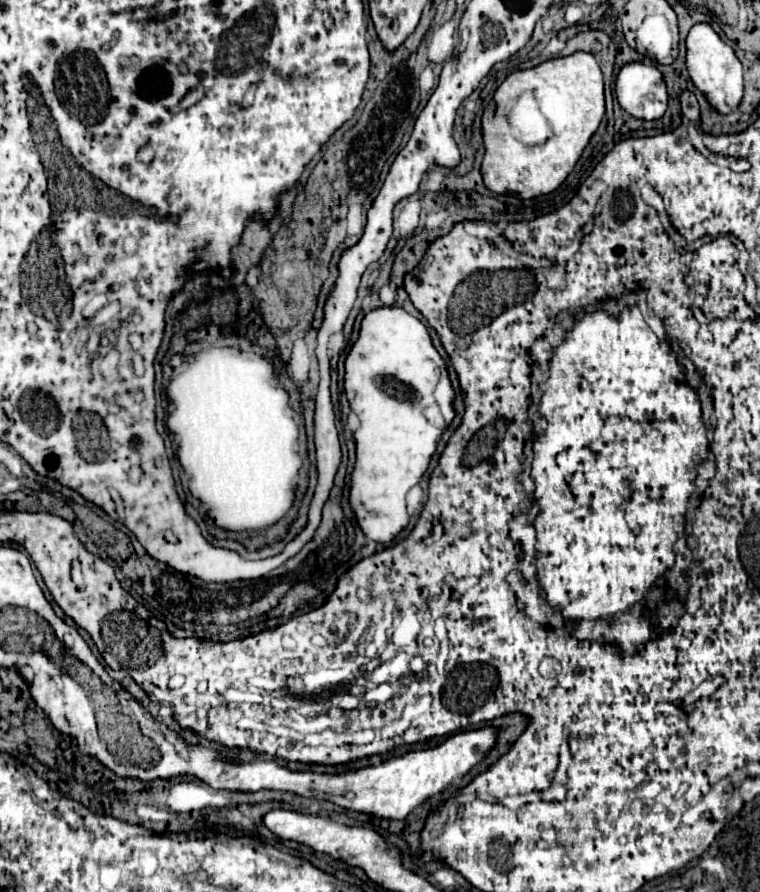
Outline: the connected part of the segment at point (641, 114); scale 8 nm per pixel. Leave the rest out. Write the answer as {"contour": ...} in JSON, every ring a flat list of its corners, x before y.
{"contour":[[625,64,615,80,615,94,625,112,641,120,657,120,667,110,667,88,657,66]]}

